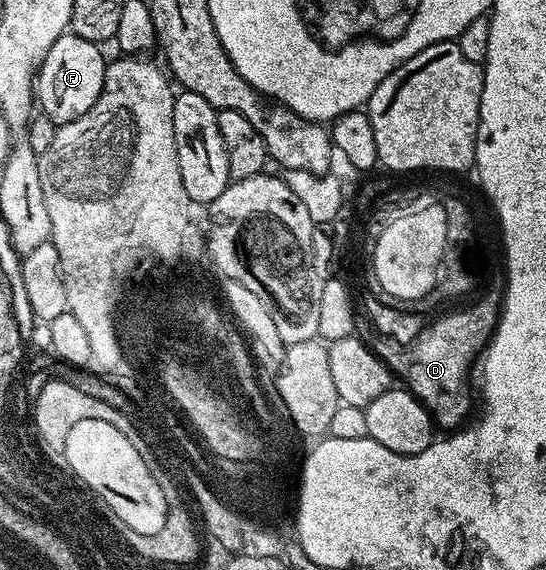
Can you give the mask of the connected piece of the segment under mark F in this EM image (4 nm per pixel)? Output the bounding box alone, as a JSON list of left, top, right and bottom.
[36,34,108,126]

